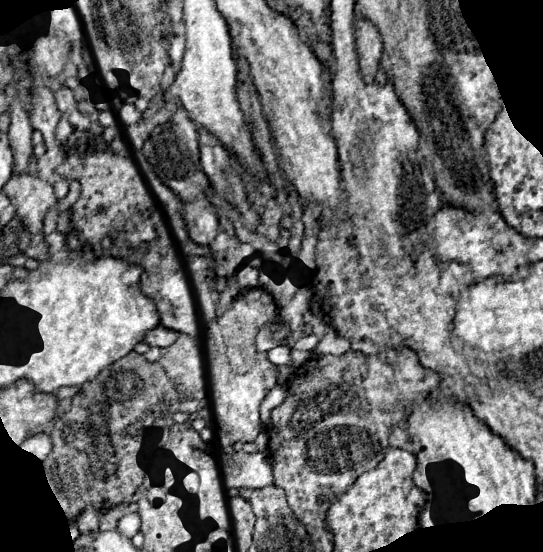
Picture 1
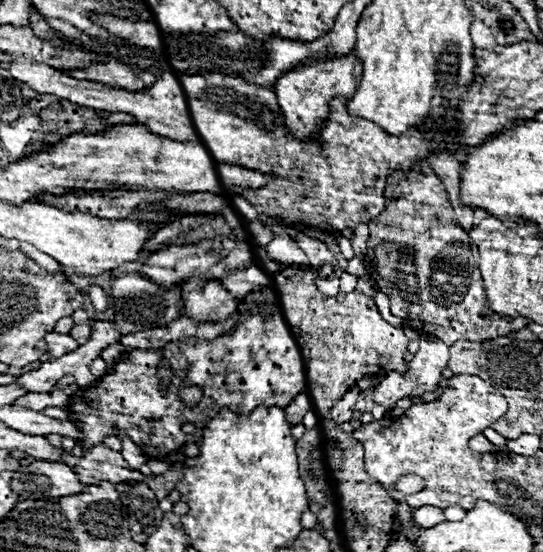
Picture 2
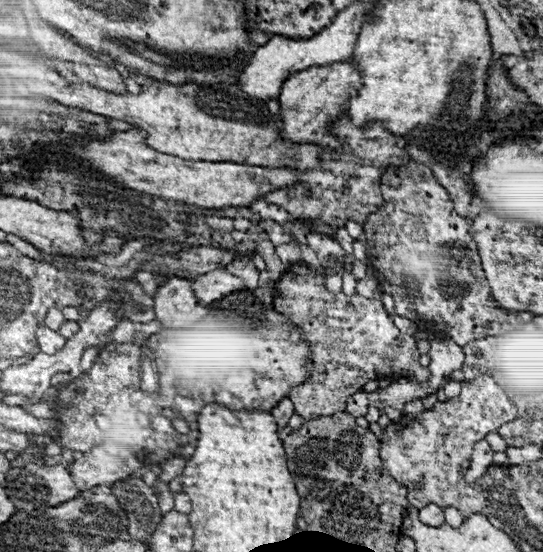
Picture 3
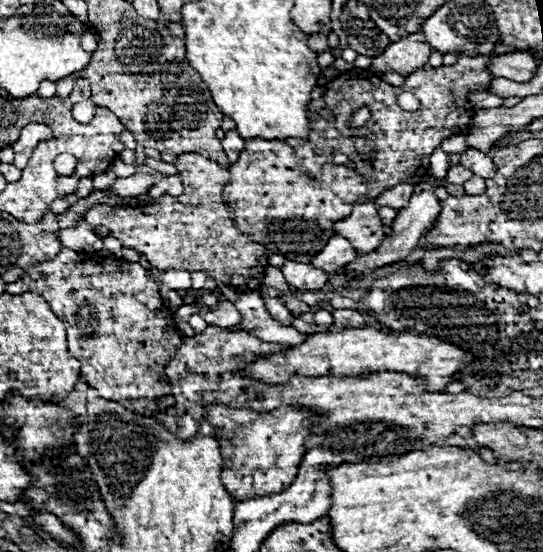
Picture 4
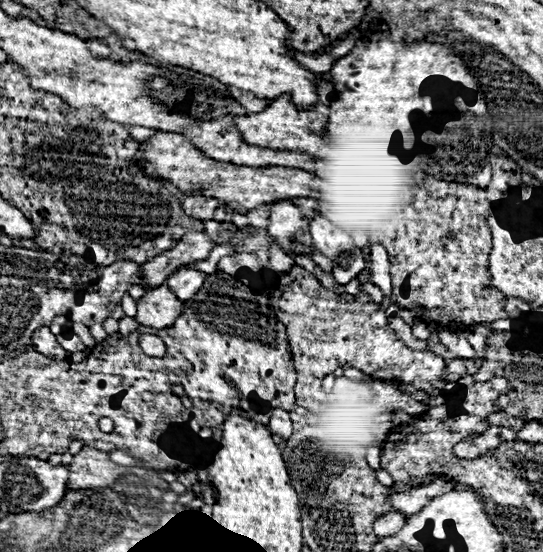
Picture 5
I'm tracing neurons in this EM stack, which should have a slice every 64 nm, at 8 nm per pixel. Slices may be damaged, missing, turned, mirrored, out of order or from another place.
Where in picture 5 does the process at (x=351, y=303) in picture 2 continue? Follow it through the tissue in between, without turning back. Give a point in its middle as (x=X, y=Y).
(x=351, y=334)

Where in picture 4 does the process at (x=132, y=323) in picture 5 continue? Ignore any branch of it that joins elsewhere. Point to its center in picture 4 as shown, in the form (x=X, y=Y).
(x=397, y=197)

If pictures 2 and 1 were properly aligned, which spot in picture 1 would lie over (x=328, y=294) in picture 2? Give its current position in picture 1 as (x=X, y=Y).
(x=259, y=342)

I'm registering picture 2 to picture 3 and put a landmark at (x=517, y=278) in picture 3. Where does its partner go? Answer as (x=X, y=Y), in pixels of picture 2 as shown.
(x=511, y=283)

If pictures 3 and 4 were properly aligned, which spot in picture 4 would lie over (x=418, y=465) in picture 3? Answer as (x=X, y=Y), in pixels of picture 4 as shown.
(x=85, y=123)

